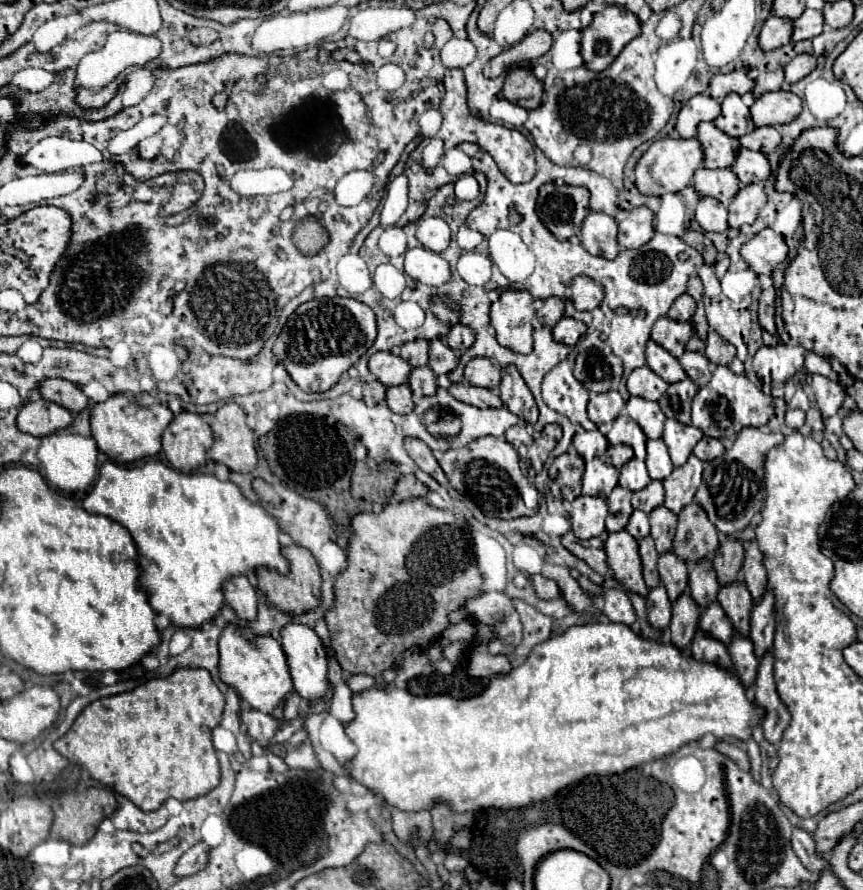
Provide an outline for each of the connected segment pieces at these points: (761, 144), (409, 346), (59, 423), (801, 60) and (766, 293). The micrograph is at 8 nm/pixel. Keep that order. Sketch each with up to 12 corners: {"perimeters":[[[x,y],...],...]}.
{"perimeters":[[[773,126],[755,128],[741,136],[749,150],[771,154],[781,144]],[[413,340],[401,346],[401,358],[411,368],[427,366],[429,344]],[[47,400],[27,402],[17,416],[25,434],[41,438],[67,428],[73,414]],[[799,54],[785,66],[785,82],[811,74],[817,66],[815,56]],[[775,290],[759,298],[759,324],[779,340],[775,318]]]}

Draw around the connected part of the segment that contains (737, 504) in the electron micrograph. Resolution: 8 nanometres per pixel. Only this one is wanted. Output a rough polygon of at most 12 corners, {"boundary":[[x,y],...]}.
{"boundary":[[745,428],[705,462],[697,500],[723,534],[765,504],[763,464],[779,432]]}

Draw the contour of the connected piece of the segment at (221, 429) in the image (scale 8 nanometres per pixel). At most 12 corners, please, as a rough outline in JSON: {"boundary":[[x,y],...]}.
{"boundary":[[229,402],[213,414],[207,456],[235,472],[257,466],[255,434]]}

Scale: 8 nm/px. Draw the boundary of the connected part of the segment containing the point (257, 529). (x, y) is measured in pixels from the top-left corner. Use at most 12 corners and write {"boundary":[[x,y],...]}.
{"boundary":[[105,462],[83,500],[125,526],[177,628],[221,584],[289,572],[261,504],[213,474]]}

